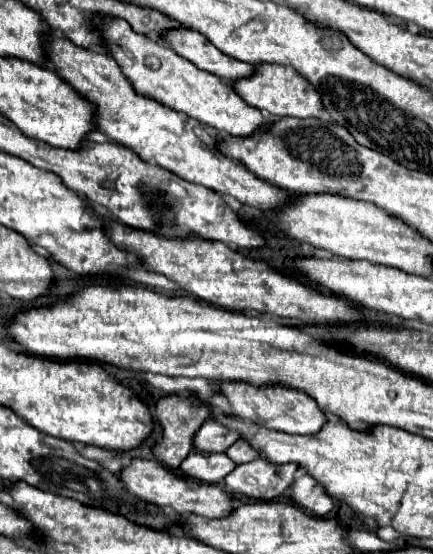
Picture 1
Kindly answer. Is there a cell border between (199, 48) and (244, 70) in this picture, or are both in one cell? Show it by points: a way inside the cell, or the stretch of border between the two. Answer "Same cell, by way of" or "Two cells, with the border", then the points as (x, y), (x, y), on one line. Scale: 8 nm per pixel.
Same cell, by way of (209, 66)

